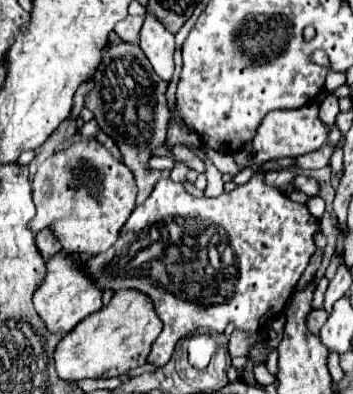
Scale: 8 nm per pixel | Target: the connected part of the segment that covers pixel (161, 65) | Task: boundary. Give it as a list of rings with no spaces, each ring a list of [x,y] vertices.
[[[145,16],[143,28],[141,28],[141,50],[149,58],[155,74],[163,78],[165,82],[173,76],[173,54],[175,54],[175,36],[165,30],[163,24],[159,24],[157,18]]]

